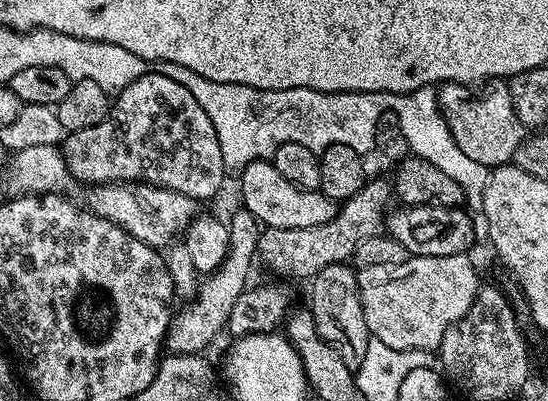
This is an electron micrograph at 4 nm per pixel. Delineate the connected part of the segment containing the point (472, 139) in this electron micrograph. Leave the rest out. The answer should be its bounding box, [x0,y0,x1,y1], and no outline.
[438,79,524,167]

